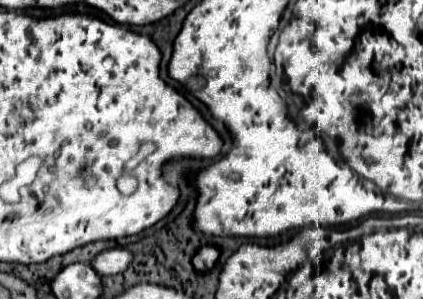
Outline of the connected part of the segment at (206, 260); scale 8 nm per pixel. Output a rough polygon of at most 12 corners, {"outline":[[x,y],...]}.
{"outline":[[202,246],[192,264],[198,272],[208,272],[216,264],[220,250]]}

